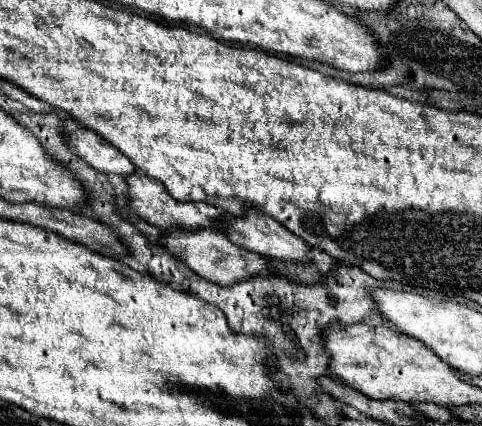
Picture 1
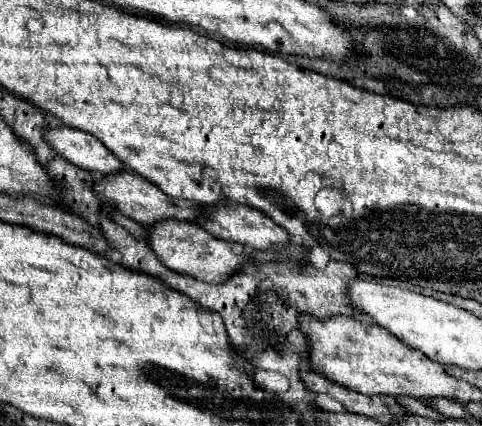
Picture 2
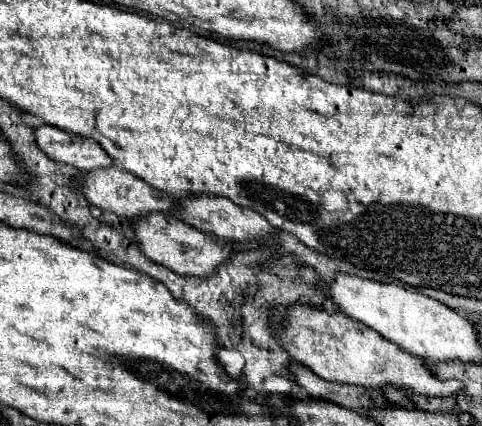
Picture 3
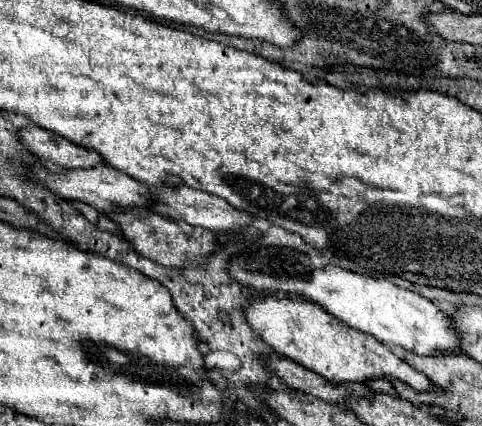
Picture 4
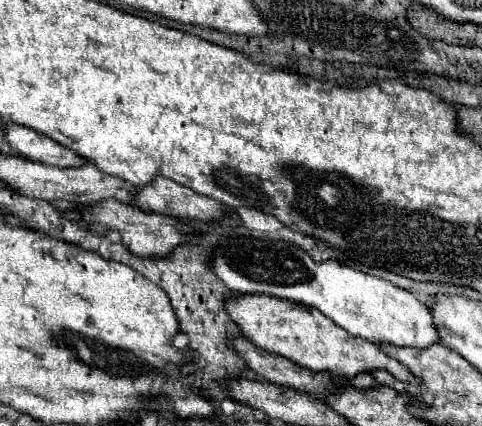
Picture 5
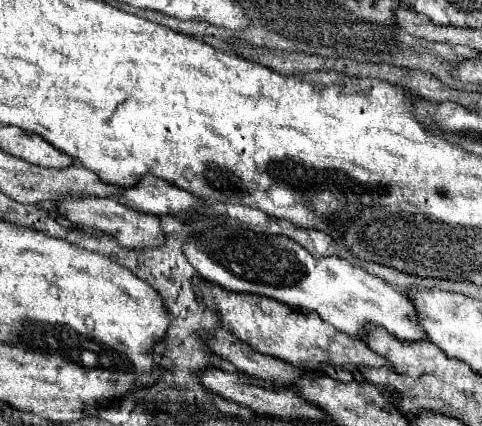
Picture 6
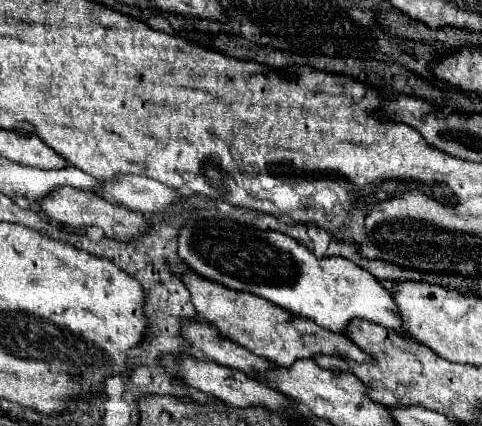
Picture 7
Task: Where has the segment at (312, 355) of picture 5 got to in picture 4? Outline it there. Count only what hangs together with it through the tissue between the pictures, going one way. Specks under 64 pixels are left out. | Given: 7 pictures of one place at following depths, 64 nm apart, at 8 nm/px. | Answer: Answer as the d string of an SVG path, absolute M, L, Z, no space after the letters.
M264 296L256 298L244 310L246 322L250 328L266 342L274 352L296 360L304 368L324 376L332 382L366 382L370 378L396 378L414 390L432 390L432 382L420 374L418 370L410 368L404 360L400 360L392 350L384 344L374 340L368 334L348 328L340 324L334 316L324 312L318 304L310 304L308 300L296 298L280 298L280 296Z

